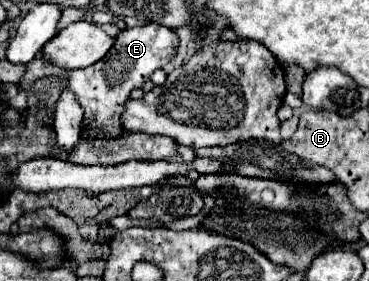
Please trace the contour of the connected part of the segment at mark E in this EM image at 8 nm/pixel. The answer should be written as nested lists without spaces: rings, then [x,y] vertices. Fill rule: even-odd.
[[[148,23],[124,29],[116,37],[114,47],[104,59],[100,59],[92,67],[74,69],[70,73],[70,79],[58,83],[58,87],[70,87],[70,91],[78,95],[78,101],[84,107],[84,119],[90,119],[90,123],[94,123],[94,119],[98,119],[98,123],[106,123],[106,131],[102,131],[102,135],[120,135],[122,129],[110,123],[110,115],[114,115],[114,111],[122,111],[132,89],[142,87],[156,69],[164,67],[170,59],[174,59],[176,47],[178,47],[176,31],[164,25]]]

